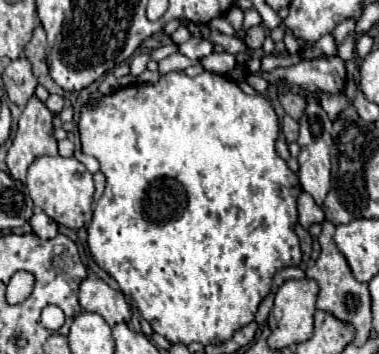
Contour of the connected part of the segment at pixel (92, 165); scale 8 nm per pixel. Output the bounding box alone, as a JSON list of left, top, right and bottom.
[74,150,100,173]

